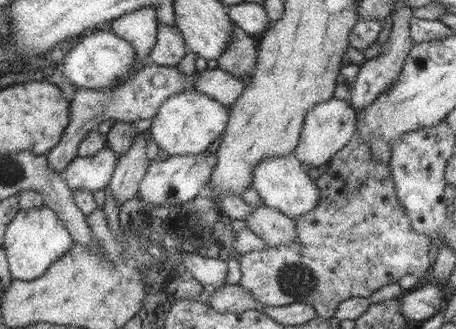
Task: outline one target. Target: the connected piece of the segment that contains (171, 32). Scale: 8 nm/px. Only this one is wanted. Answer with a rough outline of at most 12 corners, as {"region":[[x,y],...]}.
{"region":[[161,24],[153,63],[177,66],[189,49],[178,28]]}

